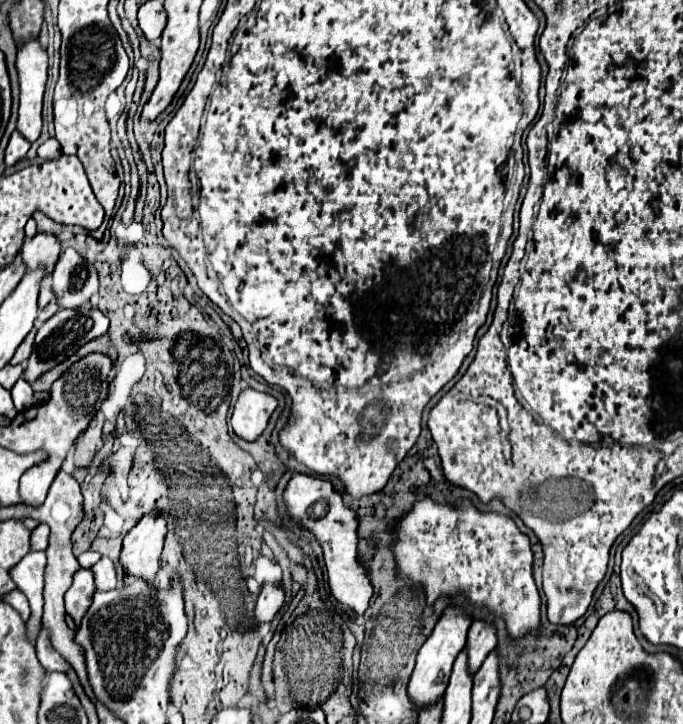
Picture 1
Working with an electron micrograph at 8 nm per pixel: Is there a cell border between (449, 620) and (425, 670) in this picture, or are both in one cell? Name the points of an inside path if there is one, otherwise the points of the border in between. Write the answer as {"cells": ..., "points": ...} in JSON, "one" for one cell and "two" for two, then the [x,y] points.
{"cells":"one","points":[[441,657]]}

